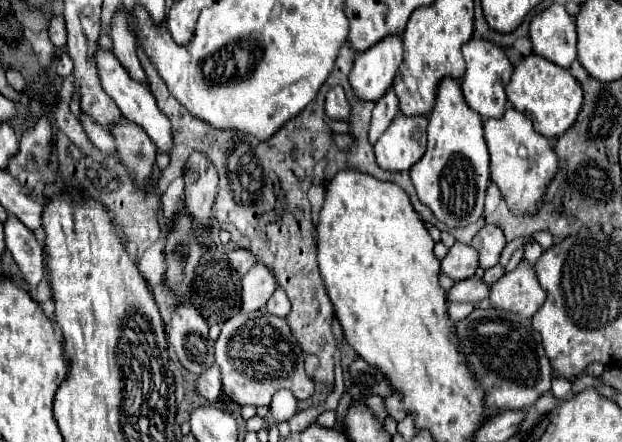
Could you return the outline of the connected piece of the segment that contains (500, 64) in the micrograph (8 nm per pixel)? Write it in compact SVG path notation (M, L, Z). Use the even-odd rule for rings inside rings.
M471 39L463 47L463 57L465 57L465 63L467 63L467 71L465 71L465 77L463 77L461 91L463 91L463 97L465 97L467 105L473 111L477 111L483 119L491 119L491 117L499 119L499 117L503 117L505 105L507 105L505 85L511 79L513 65L509 63L505 53L497 45L485 41L485 39Z

